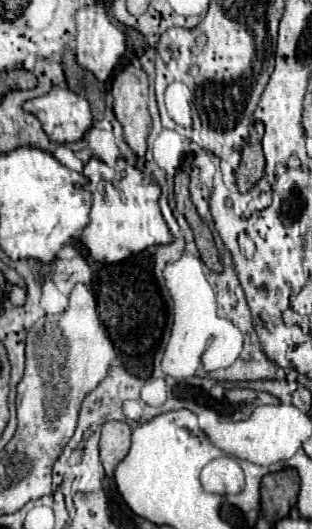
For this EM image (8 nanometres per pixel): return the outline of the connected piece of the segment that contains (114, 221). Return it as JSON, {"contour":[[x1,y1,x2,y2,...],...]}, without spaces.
{"contour":[[90,158,90,162,84,166,84,176,90,180,88,188,94,202,90,210,90,222,82,232,82,242,94,260,114,264,136,252,142,252,148,246,172,242,170,230,158,208,160,188,156,182,146,184,136,166,122,158,116,162,116,166,106,166,104,162]]}

